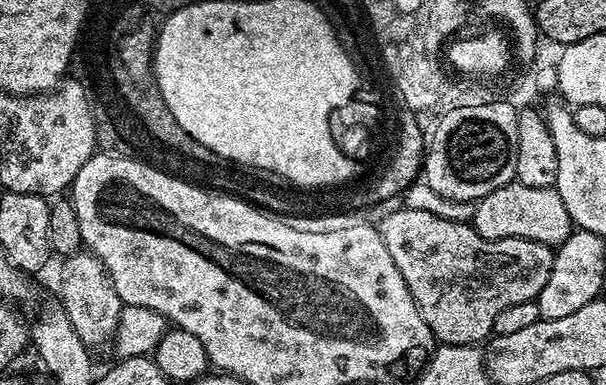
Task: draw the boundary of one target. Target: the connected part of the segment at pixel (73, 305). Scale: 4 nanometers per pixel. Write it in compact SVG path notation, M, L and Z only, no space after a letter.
M81 249L61 263L64 264L60 267L59 306L63 307L66 317L70 317L70 325L74 325L74 333L78 333L80 340L90 349L96 349L115 336L122 306L118 293L102 261L91 251Z

